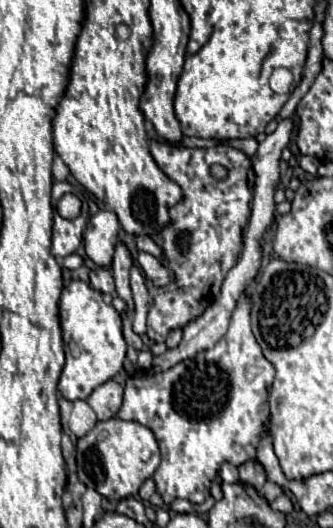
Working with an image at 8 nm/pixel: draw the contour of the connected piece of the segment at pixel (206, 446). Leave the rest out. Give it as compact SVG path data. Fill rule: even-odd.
M243 294L231 316L227 334L211 350L203 350L193 360L183 360L159 374L147 374L139 370L127 380L123 406L119 408L117 416L121 420L135 420L153 430L161 450L161 464L153 474L153 482L157 486L157 494L163 498L165 504L171 504L175 498L185 498L193 504L201 504L209 496L209 484L217 476L225 460L235 466L247 460L255 460L257 440L261 432L265 432L263 422L269 418L267 396L273 384L275 368L263 358L263 352L255 342L249 322L249 310L251 300Z

